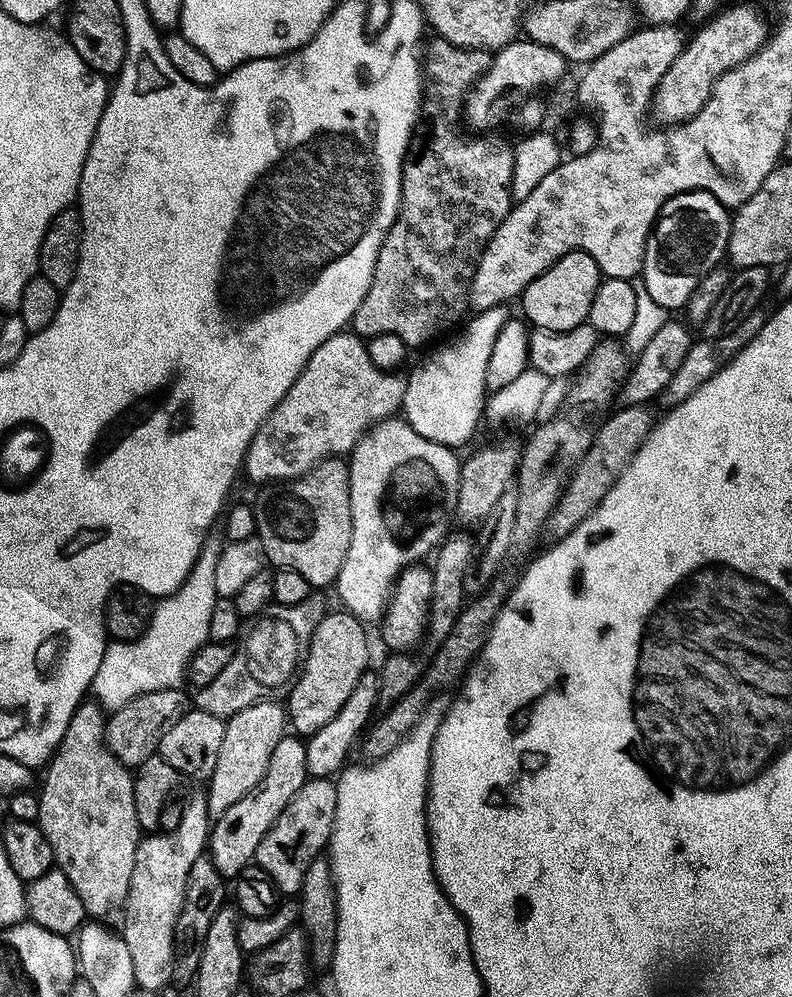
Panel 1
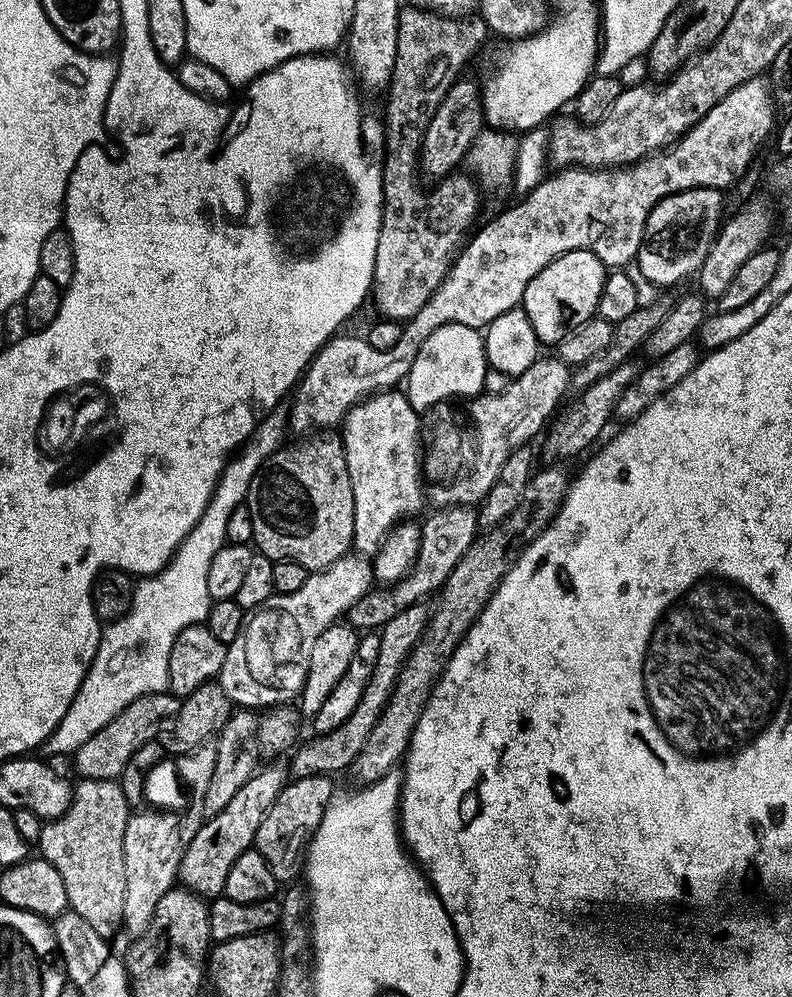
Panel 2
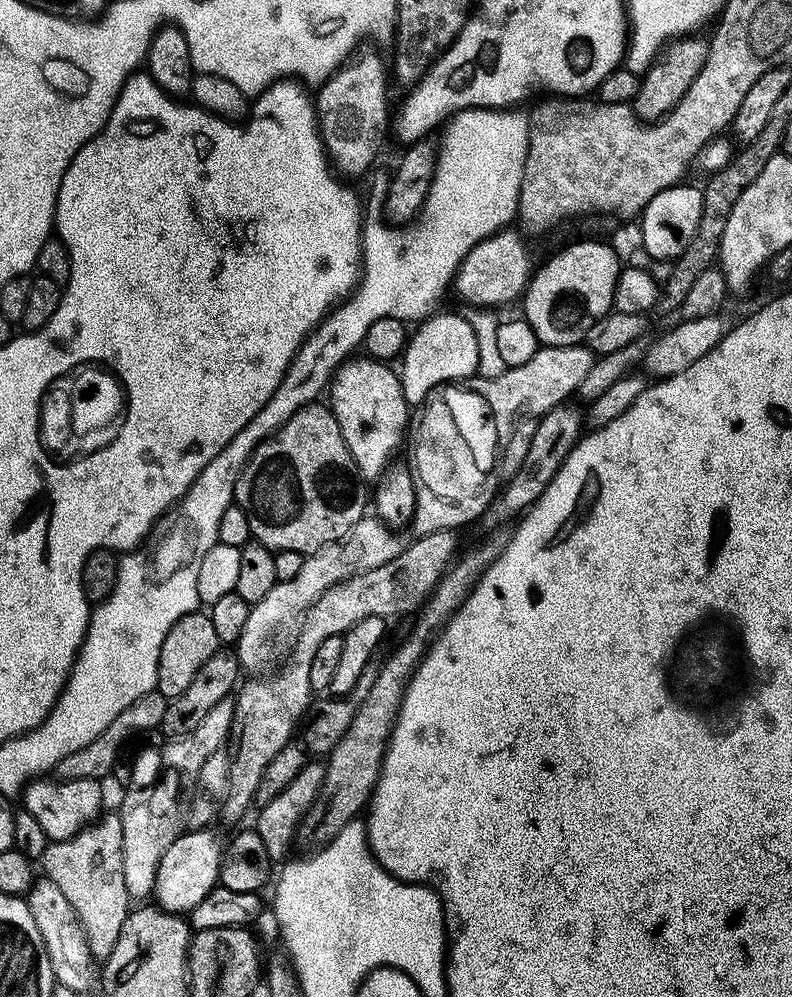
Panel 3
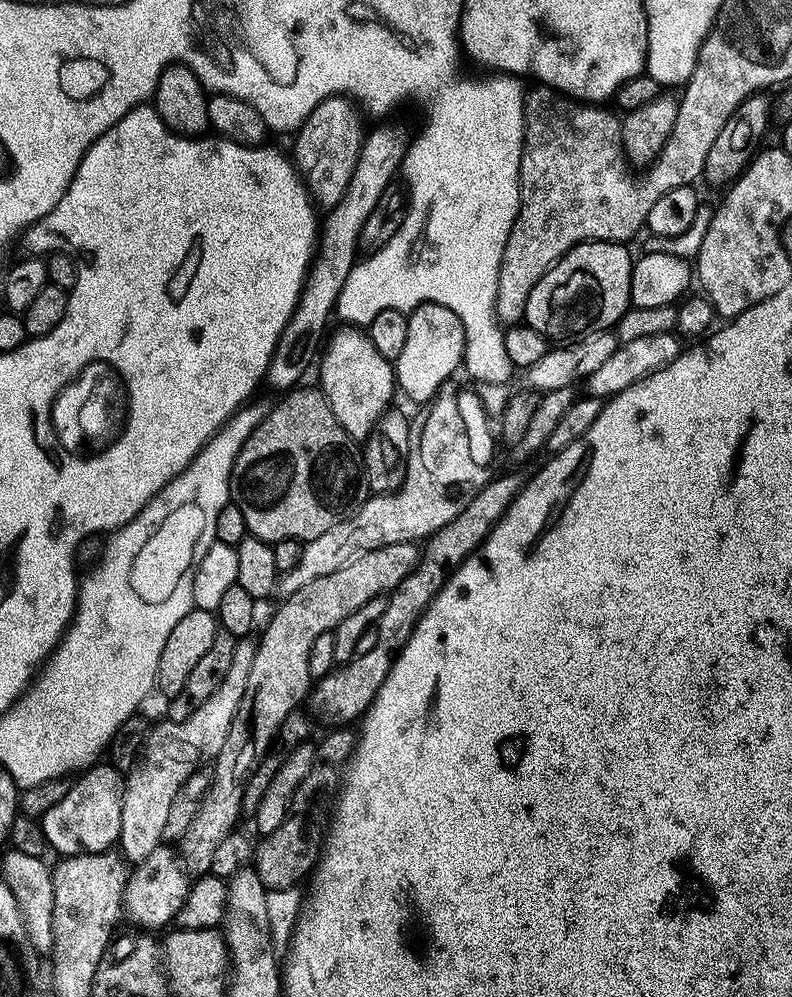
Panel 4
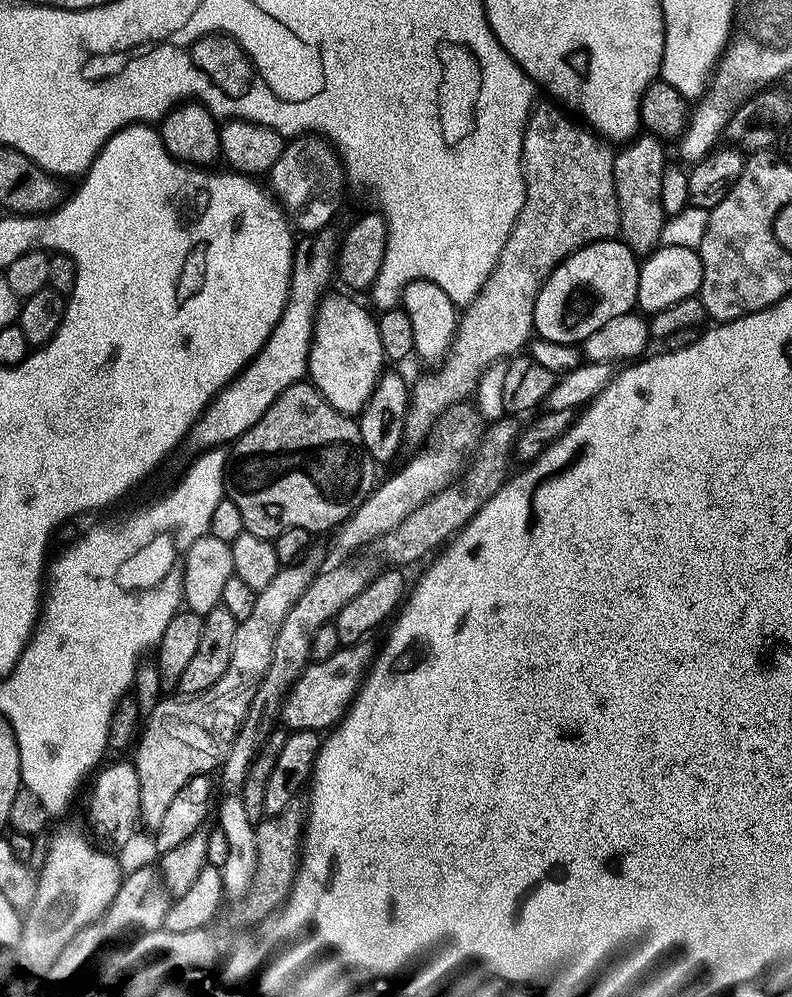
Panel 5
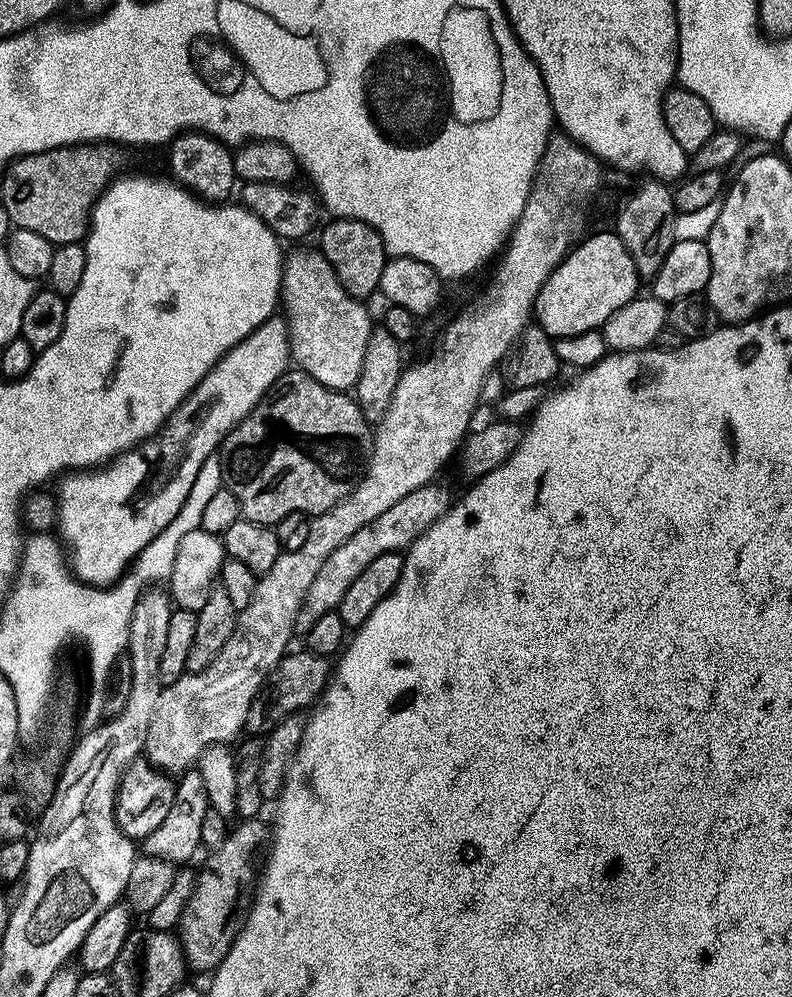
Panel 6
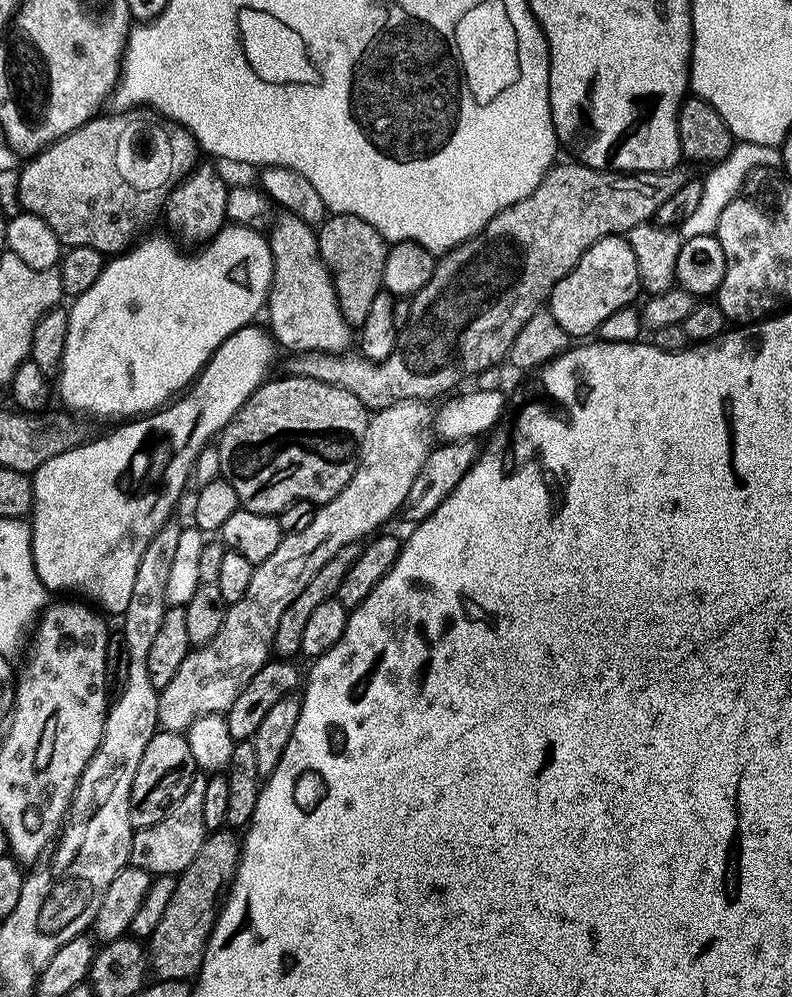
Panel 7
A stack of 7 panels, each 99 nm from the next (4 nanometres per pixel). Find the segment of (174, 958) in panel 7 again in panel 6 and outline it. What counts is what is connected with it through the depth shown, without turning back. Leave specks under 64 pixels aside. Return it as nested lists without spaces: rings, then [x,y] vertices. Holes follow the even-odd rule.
[[[260,818],[240,820],[237,828],[235,825],[229,831],[226,842],[211,849],[204,865],[199,865],[194,892],[190,894],[178,923],[180,949],[184,951],[185,965],[191,971],[193,968],[205,974],[215,972],[222,958],[226,958],[240,925],[244,923],[258,880],[258,861],[270,840],[269,825],[264,825],[262,821]]]

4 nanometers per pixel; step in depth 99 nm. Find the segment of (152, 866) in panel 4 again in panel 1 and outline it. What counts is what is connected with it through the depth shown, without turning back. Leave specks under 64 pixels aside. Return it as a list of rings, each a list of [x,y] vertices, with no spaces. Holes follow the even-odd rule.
[[[286,734],[278,742],[278,746],[274,746],[274,750],[270,754],[270,766],[266,766],[266,774],[262,774],[262,782],[258,782],[258,786],[254,786],[254,790],[250,790],[250,794],[238,798],[238,802],[234,802],[234,806],[230,806],[230,810],[226,810],[226,814],[215,817],[214,823],[211,825],[206,852],[214,867],[220,871],[221,876],[234,878],[241,870],[249,867],[255,861],[258,842],[262,842],[262,838],[266,838],[266,830],[270,830],[270,826],[274,826],[278,814],[282,814],[282,810],[286,810],[290,798],[294,798],[294,794],[298,794],[298,790],[302,790],[302,786],[308,779],[310,777],[306,770],[306,743],[295,734]]]

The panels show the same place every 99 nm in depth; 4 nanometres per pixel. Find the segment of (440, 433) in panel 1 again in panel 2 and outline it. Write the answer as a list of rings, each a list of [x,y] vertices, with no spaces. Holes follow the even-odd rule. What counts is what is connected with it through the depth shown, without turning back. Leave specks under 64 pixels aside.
[[[448,324],[439,326],[418,350],[414,366],[406,381],[406,395],[416,412],[427,413],[427,408],[448,400],[451,396],[475,398],[484,392],[484,379],[488,373],[488,359],[484,353],[484,337],[470,326]]]

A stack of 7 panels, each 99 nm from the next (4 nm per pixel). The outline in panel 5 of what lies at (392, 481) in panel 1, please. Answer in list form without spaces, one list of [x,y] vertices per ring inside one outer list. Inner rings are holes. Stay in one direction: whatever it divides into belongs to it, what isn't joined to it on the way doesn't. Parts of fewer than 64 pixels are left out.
[[[325,295],[316,307],[316,321],[312,327],[312,345],[308,355],[308,376],[312,387],[319,390],[322,398],[326,398],[334,410],[355,417],[366,406],[370,394],[375,390],[386,357],[378,339],[376,316],[348,296],[332,295]]]

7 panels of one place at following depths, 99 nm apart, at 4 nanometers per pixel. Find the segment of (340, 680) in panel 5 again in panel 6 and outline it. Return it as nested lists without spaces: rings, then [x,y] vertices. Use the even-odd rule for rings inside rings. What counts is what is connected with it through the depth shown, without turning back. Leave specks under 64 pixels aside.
[[[307,650],[289,651],[268,675],[268,679],[260,687],[260,692],[254,698],[254,702],[250,702],[244,732],[248,736],[267,737],[268,733],[274,730],[274,726],[282,722],[282,718],[290,718],[290,714],[311,709],[324,695],[333,671],[333,665],[327,656],[316,656]]]

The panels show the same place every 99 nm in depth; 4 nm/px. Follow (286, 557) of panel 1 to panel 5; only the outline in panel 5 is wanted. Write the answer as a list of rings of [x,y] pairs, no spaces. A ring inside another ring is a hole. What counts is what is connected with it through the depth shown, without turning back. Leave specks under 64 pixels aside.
[[[308,382],[291,384],[286,390],[282,390],[282,394],[278,394],[278,398],[266,410],[266,414],[262,414],[262,418],[258,418],[258,422],[254,422],[254,426],[250,426],[250,430],[246,430],[237,440],[232,441],[230,451],[232,453],[229,454],[228,460],[226,456],[226,468],[228,464],[228,480],[226,479],[227,499],[232,500],[234,506],[238,506],[238,511],[242,513],[244,531],[254,534],[263,540],[275,541],[276,536],[282,534],[282,530],[287,528],[301,528],[309,532],[309,534],[328,531],[328,533],[331,533],[333,529],[343,524],[352,515],[355,500],[365,500],[372,493],[373,487],[378,480],[378,475],[376,476],[378,465],[376,461],[370,458],[368,451],[364,449],[359,423],[344,412],[334,410],[334,406],[330,406],[330,402],[326,402],[326,398],[322,398],[319,390],[313,388],[311,383]]]

